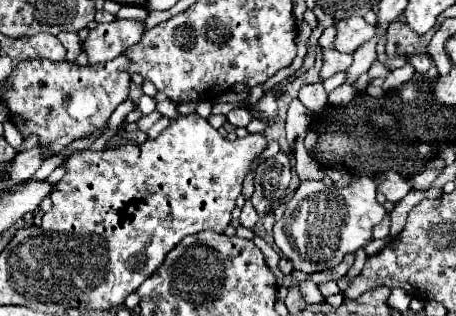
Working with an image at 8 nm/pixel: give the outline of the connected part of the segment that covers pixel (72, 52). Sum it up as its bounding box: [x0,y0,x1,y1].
[57,32,81,62]

